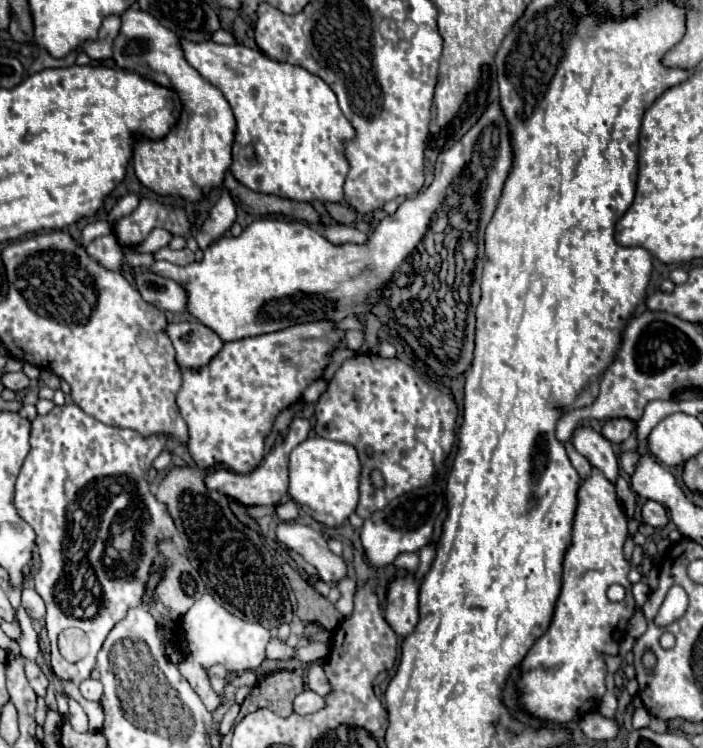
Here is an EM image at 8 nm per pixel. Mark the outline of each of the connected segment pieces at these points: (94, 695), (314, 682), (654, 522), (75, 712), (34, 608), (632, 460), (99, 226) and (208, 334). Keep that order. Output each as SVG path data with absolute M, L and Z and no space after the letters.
M88 678L88 680L84 680L80 684L80 692L82 692L82 696L86 700L100 700L100 696L102 696L102 684L98 680L94 680L94 678Z
M310 664L308 666L308 672L306 672L306 688L320 694L320 696L326 696L330 692L330 684L326 680L326 674L322 670L320 664Z
M648 500L644 506L642 506L642 520L650 526L666 526L668 522L668 516L666 516L666 508L654 500Z
M68 698L68 704L70 704L70 712L68 712L68 720L70 720L70 724L72 724L72 728L76 730L76 732L86 732L88 730L88 716L86 716L86 712L82 710L82 706L76 702L76 700L72 700L72 698Z
M24 588L24 590L22 590L22 606L26 608L26 612L28 612L30 618L34 618L34 620L44 618L46 608L44 608L44 602L42 602L42 598L38 596L36 590L32 590L32 588Z
M632 449L621 454L619 459L621 469L623 469L628 475L632 475L638 464L638 451Z
M92 222L92 224L88 224L88 226L82 230L82 242L84 242L84 246L86 246L86 244L90 244L94 238L104 236L104 234L110 234L110 232L112 232L112 228L110 228L108 222Z
M196 320L168 324L166 332L176 348L176 360L182 368L200 368L208 364L224 344L210 328Z

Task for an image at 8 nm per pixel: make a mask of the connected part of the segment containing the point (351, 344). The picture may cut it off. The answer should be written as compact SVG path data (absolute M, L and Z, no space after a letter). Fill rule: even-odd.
M348 330L346 332L346 344L348 344L348 348L350 350L354 350L354 352L358 352L362 346L364 346L364 332L362 330Z

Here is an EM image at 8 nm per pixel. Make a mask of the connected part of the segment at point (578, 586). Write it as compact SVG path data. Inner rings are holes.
M592 468L590 476L582 480L578 488L578 506L574 514L572 524L572 542L564 554L564 570L562 570L562 592L558 596L552 624L544 636L536 640L536 644L530 648L530 654L522 662L522 678L520 678L520 690L522 690L522 702L524 708L544 720L552 720L556 724L566 724L574 718L580 718L588 712L592 712L604 692L604 676L606 676L606 664L604 654L618 654L618 644L624 634L624 622L634 612L634 598L632 598L632 584L628 582L630 564L624 558L624 542L628 536L628 518L618 504L614 484L598 470ZM622 584L626 588L624 602L610 602L606 596L608 586Z

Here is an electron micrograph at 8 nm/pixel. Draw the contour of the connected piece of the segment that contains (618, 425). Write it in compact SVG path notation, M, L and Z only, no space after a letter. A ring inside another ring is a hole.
M612 418L604 424L602 434L610 440L610 442L622 442L626 440L630 434L634 432L634 420L628 418Z

